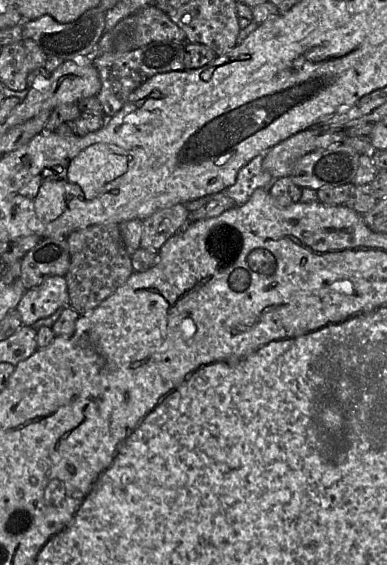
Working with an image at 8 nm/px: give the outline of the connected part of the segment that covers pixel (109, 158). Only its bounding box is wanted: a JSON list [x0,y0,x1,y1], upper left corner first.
[67,144,126,200]

